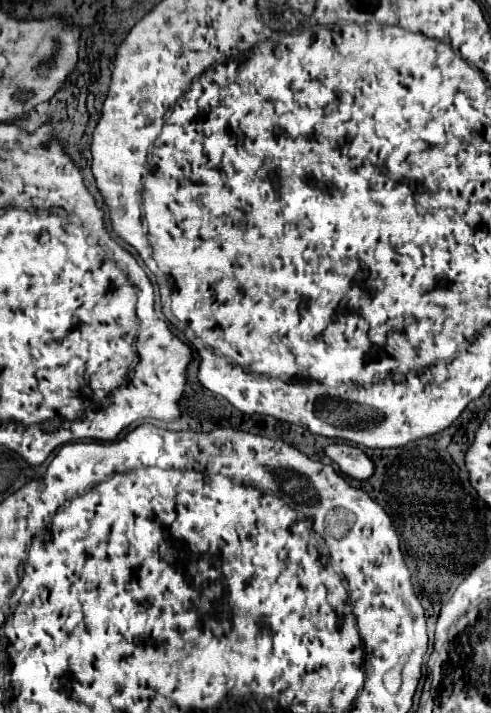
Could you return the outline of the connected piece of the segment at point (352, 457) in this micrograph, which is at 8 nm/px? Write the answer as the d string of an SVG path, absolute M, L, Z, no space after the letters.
M330 445L326 447L326 455L338 463L344 475L358 481L370 479L376 471L372 459L356 445Z

